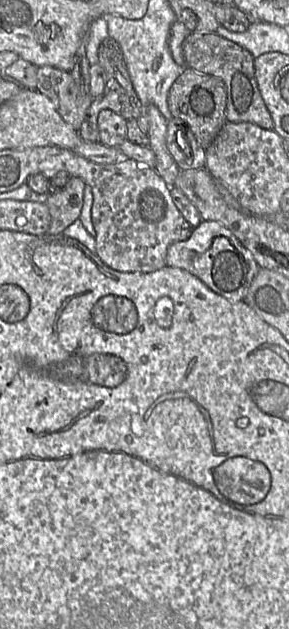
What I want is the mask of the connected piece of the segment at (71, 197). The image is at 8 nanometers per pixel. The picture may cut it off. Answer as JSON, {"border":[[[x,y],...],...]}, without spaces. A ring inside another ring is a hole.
{"border":[[[72,176],[61,191],[48,196],[45,203],[50,212],[51,223],[47,234],[62,234],[79,218],[85,186],[82,179]]]}

